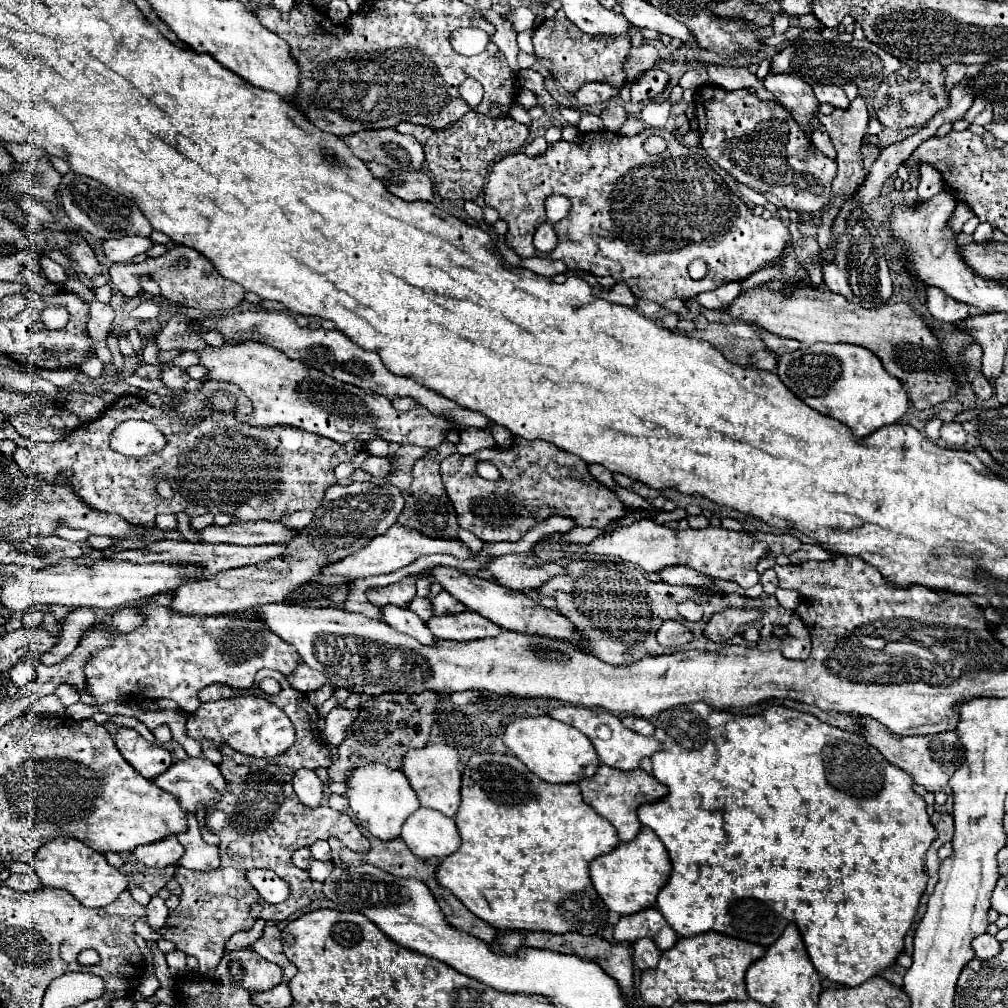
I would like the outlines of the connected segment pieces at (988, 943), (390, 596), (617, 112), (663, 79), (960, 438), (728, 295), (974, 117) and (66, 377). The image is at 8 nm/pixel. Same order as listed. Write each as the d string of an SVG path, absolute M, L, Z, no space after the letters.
M982 934L982 936L974 938L972 948L974 948L976 956L978 956L978 958L982 958L982 960L994 958L994 956L1002 950L1002 948L1000 948L1000 942L998 942L994 936L990 936L990 934Z
M406 576L396 584L390 584L390 586L384 586L384 588L370 588L366 592L366 596L378 608L384 608L386 604L408 608L408 604L416 596L416 578Z
M614 103L604 110L600 117L603 121L605 130L618 132L620 126L624 124L624 120L626 120L626 112L624 112L622 106L618 106L617 103Z
M660 68L650 70L650 74L642 74L642 78L630 86L632 92L632 102L642 102L642 100L650 100L656 98L660 92L664 92L664 88L668 86L668 74Z
M946 422L940 428L940 438L948 444L948 446L962 446L966 442L966 432L962 428L962 424L958 422Z
M728 282L726 286L720 286L718 290L698 294L696 302L710 310L726 310L738 294L740 294L740 282Z
M978 96L978 98L974 100L974 104L972 104L972 108L970 108L968 114L966 114L966 122L984 126L984 124L992 122L992 114L994 114L992 102L990 102L986 96Z
M36 370L36 374L50 380L52 384L56 384L60 388L66 388L76 380L78 370Z

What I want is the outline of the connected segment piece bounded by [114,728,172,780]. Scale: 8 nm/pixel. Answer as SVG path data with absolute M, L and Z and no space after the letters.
M118 728L114 742L124 760L146 780L154 780L172 766L172 754L158 742L146 742L136 730Z

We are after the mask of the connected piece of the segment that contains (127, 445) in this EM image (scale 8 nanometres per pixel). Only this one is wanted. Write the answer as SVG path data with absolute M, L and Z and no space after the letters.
M126 420L110 434L112 450L126 456L148 456L162 450L166 438L156 430L154 424L144 420Z

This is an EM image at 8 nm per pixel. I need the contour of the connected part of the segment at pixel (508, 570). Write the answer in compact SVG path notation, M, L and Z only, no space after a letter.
M526 554L498 556L498 562L494 562L494 566L488 566L488 570L498 578L500 584L516 590L538 586L542 588L550 578L566 572L566 566L560 566L556 562L550 566L538 566L538 570L526 570L526 566L522 566L522 558L526 558Z

